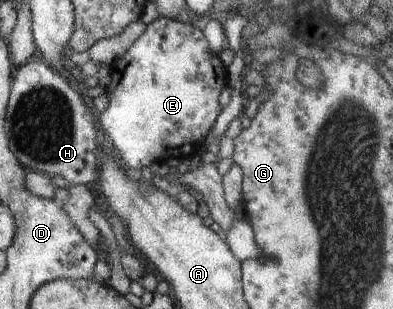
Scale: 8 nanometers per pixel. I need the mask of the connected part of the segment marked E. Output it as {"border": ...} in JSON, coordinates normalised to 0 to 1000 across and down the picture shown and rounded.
{"border":[[[405,52],[372,84],[364,110],[336,139],[333,152],[308,188],[293,191],[288,207],[280,207],[280,239],[285,259],[270,282],[270,304],[277,314],[277,350],[257,366],[247,405],[262,414],[267,434],[282,450],[290,479],[298,482],[295,515],[300,521],[308,518],[313,531],[318,528],[323,537],[333,537],[333,544],[364,544],[364,537],[382,537],[387,524],[420,524],[435,511],[463,515],[473,524],[494,518],[499,492],[519,469],[532,417],[545,405],[555,369],[567,353],[557,343],[557,304],[583,275],[578,227],[557,184],[537,165],[532,139],[522,113],[517,113],[517,100],[509,100],[501,87],[491,87],[486,74],[468,74],[450,61]]]}

